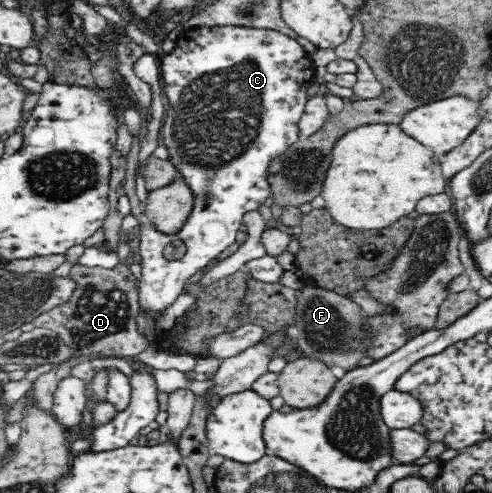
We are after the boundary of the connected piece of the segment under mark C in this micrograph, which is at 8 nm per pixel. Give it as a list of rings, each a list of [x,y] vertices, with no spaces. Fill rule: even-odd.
[[[234,25],[211,27],[184,26],[175,40],[174,50],[172,50],[172,53],[168,53],[161,63],[160,76],[161,87],[164,90],[164,94],[168,97],[170,109],[166,110],[165,113],[166,117],[164,119],[164,125],[161,127],[159,144],[168,147],[170,162],[172,162],[176,170],[186,179],[186,183],[190,185],[190,189],[194,192],[195,206],[188,220],[184,223],[184,226],[181,226],[181,229],[176,231],[176,234],[166,234],[158,230],[156,225],[149,220],[139,224],[136,256],[141,272],[139,285],[137,286],[137,303],[139,304],[139,312],[151,318],[153,324],[160,322],[164,311],[168,310],[176,302],[176,298],[181,295],[185,288],[186,280],[196,274],[196,272],[202,270],[213,258],[216,258],[218,254],[226,250],[236,240],[236,232],[240,230],[240,224],[243,223],[242,215],[248,212],[248,210],[257,210],[271,196],[271,186],[268,182],[268,166],[270,166],[270,162],[274,158],[279,157],[280,154],[284,154],[288,150],[288,147],[300,138],[300,125],[298,125],[298,122],[300,122],[300,118],[304,114],[307,103],[306,89],[314,83],[316,78],[316,67],[309,54],[306,53],[306,50],[302,48],[295,38],[290,38],[287,34],[282,34],[278,30]],[[174,240],[182,240],[182,244],[186,246],[186,253],[182,258],[168,261],[164,259],[164,250]]]

